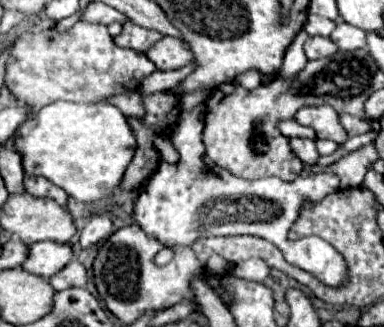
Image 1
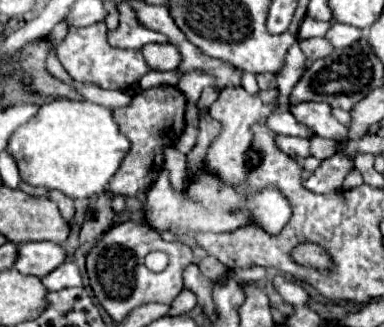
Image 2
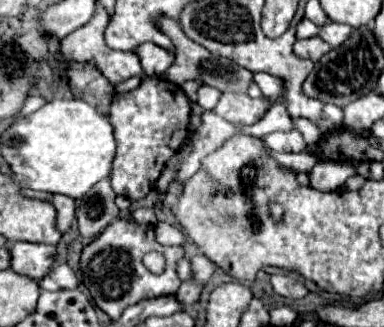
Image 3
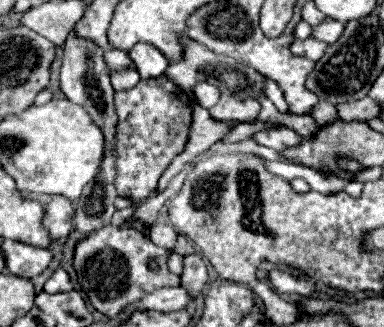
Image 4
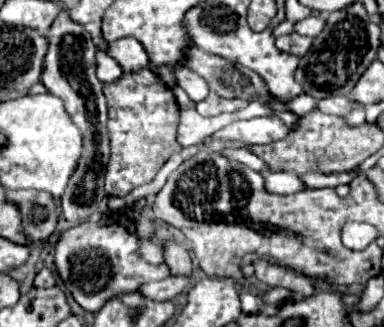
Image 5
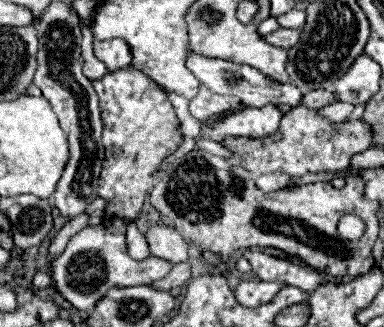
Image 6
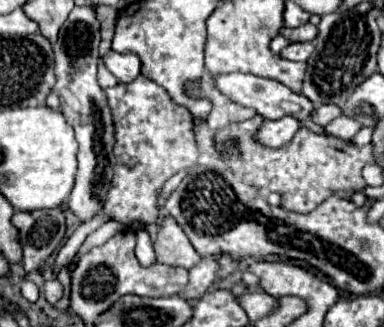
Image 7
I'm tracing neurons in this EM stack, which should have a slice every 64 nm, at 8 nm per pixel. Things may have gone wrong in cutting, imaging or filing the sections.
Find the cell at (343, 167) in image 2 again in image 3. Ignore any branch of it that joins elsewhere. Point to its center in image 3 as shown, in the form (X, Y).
(328, 176)

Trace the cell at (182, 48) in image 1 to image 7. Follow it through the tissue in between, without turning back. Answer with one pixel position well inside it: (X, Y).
(125, 67)

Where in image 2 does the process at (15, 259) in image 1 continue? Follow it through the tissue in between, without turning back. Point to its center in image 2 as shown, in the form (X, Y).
(4, 259)

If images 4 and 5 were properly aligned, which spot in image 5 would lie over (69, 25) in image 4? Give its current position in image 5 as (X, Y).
(56, 20)

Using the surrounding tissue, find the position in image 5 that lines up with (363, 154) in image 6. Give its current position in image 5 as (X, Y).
(369, 163)

